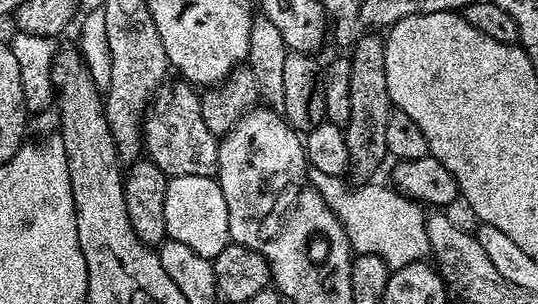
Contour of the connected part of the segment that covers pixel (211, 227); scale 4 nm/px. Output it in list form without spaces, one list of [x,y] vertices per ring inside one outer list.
[[[179,176],[169,178],[167,204],[163,204],[163,216],[167,216],[166,235],[172,241],[187,244],[187,248],[199,252],[199,256],[204,258],[215,259],[231,242],[229,200],[222,183],[216,177]]]

